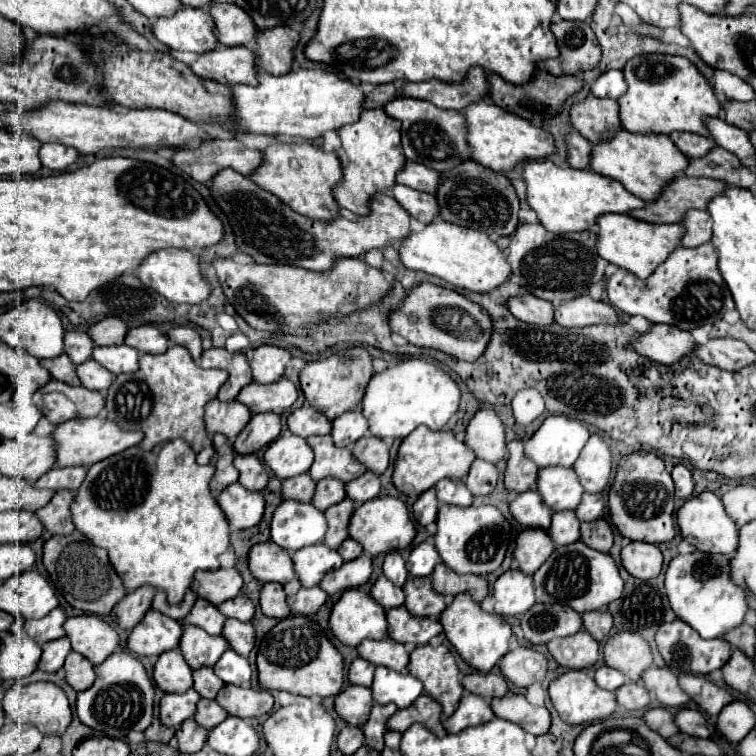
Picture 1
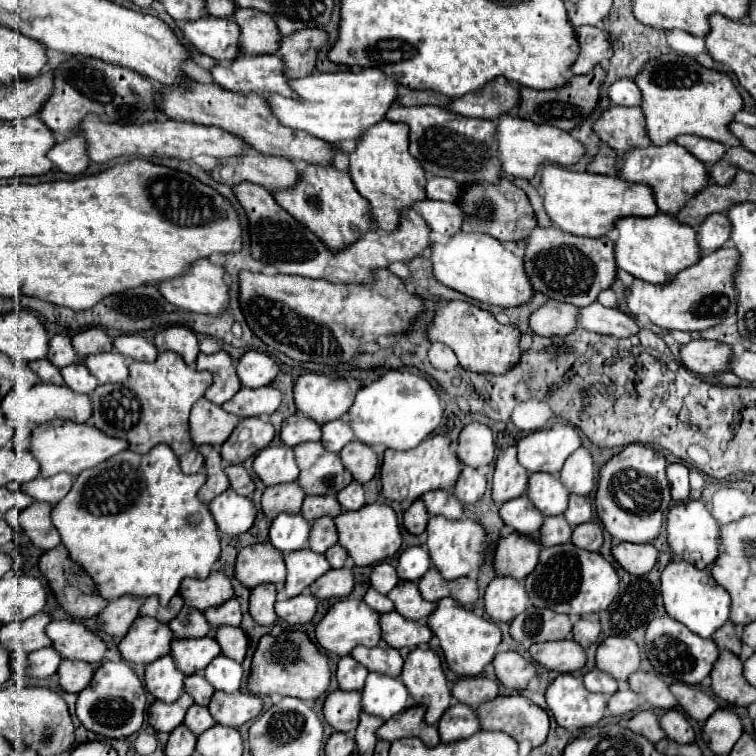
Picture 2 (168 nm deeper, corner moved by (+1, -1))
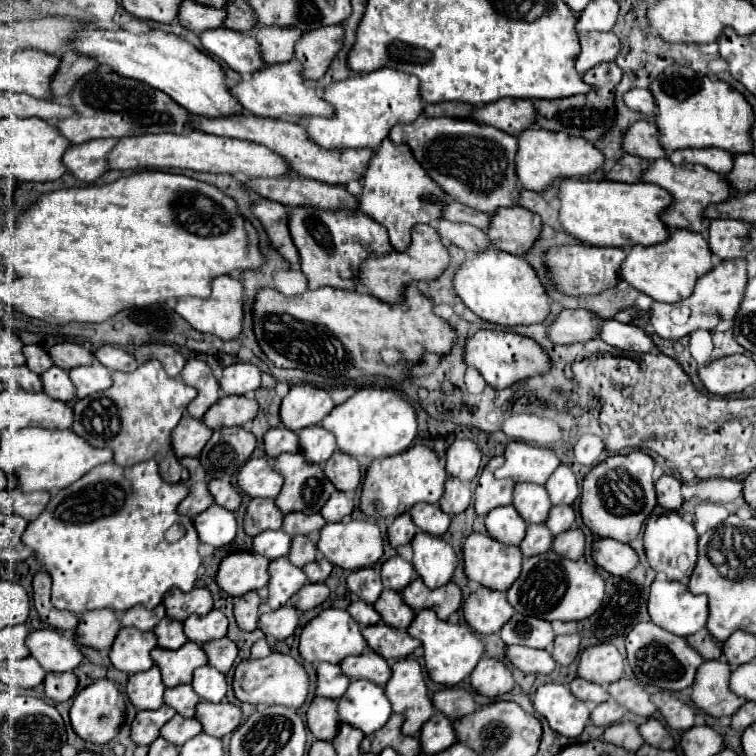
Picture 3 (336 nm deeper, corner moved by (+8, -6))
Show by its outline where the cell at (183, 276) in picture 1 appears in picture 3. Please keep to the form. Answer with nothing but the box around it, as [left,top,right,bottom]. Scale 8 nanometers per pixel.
[175,276,243,340]

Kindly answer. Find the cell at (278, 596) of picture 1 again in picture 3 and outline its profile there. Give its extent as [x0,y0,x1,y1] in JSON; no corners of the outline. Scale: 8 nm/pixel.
[233,592,261,632]

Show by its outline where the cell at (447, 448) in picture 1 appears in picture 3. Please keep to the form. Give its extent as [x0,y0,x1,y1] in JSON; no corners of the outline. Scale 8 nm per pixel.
[359,446,447,520]

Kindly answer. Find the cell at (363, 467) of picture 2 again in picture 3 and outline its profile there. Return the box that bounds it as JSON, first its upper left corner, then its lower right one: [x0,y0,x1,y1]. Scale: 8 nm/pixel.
[323,450,361,492]

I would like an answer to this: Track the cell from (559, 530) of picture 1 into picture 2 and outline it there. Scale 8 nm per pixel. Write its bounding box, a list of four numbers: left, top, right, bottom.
[538,515,572,547]

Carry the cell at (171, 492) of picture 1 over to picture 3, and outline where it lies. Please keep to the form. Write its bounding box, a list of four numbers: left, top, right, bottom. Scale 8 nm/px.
[21,460,201,616]

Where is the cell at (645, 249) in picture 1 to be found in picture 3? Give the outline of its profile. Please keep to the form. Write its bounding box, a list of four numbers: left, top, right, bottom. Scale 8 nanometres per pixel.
[621,230,713,302]

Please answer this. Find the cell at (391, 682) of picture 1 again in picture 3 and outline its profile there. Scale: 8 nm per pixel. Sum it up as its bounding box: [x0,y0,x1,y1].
[337,680,393,734]

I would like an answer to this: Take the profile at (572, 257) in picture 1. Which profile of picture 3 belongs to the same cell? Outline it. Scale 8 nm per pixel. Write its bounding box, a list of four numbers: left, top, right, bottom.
[545,244,625,296]

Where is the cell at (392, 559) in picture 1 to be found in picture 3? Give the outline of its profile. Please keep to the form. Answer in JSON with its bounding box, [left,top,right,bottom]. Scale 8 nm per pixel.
[347,568,383,604]

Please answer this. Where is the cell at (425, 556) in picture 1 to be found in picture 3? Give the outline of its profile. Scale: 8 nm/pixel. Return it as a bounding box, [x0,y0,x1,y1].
[381,556,415,592]

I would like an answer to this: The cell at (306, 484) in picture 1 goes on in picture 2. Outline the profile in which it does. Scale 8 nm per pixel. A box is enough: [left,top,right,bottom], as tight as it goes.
[262,481,304,519]

